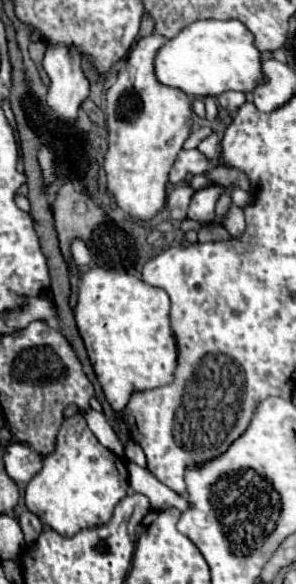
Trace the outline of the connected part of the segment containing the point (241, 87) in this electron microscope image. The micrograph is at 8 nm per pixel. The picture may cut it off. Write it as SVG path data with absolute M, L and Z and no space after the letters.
M205 19L181 29L177 37L165 41L157 51L155 75L163 85L177 87L193 97L217 97L223 91L245 93L265 81L261 73L261 53L253 45L253 35L237 19Z

